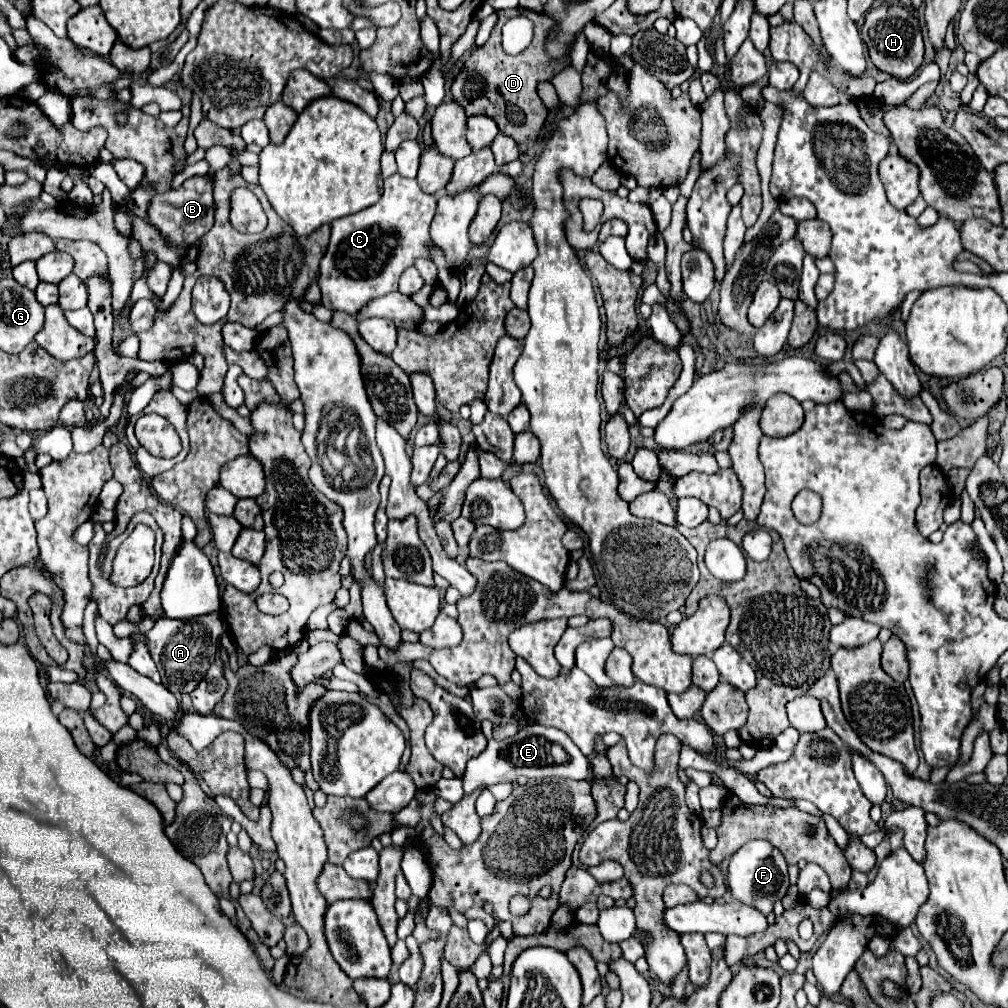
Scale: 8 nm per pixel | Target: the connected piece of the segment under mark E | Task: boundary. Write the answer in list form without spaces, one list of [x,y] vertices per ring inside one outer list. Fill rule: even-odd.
[[[527,724],[523,726],[515,736],[507,740],[489,740],[487,750],[471,758],[463,776],[463,790],[465,794],[471,794],[479,786],[493,786],[499,782],[515,782],[521,776],[525,778],[563,778],[563,780],[589,780],[589,760],[581,750],[573,744],[573,740],[557,730],[557,728],[547,728],[541,724]],[[561,744],[569,756],[567,764],[557,764],[555,758],[551,756],[551,746]]]

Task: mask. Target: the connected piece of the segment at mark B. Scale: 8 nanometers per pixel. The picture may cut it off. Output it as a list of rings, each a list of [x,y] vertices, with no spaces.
[[[209,174],[196,175],[183,182],[179,189],[170,189],[165,194],[153,196],[147,208],[147,222],[155,226],[161,232],[161,236],[169,240],[171,246],[183,248],[199,240],[213,226],[213,214],[215,214],[215,202],[213,202],[211,178]]]

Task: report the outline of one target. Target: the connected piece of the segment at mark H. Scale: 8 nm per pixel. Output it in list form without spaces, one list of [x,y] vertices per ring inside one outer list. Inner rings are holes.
[[[881,4],[879,8],[873,8],[865,16],[865,24],[861,30],[861,36],[869,48],[869,58],[871,62],[881,70],[887,72],[895,78],[907,80],[911,78],[919,66],[923,64],[925,48],[923,48],[923,38],[921,38],[921,28],[917,16],[903,6],[887,6]]]

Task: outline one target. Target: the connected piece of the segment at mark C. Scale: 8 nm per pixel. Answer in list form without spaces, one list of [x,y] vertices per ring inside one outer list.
[[[393,174],[385,180],[385,192],[377,204],[335,220],[319,274],[323,306],[357,314],[373,298],[395,292],[405,268],[413,266],[417,258],[431,258],[427,244],[433,242],[429,226],[435,216],[435,206],[437,198],[425,194],[417,180]]]

